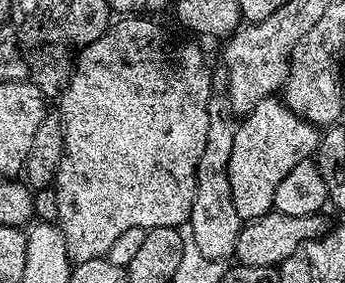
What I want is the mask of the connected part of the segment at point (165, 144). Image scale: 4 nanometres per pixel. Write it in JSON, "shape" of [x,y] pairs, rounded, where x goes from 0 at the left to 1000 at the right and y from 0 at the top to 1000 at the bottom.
{"shape":[[[359,57],[351,78],[328,74],[307,117],[284,127],[284,141],[272,141],[272,155],[261,155],[243,177],[220,194],[220,216],[209,240],[209,265],[197,286],[197,304],[186,329],[168,350],[168,399],[180,428],[186,428],[186,534],[174,555],[174,580],[162,590],[162,625],[157,633],[157,668],[168,693],[168,763],[162,784],[174,802],[180,834],[191,834],[191,890],[203,905],[209,929],[246,926],[249,919],[272,919],[275,912],[299,912],[319,890],[319,873],[330,866],[330,848],[342,848],[342,834],[354,834],[354,820],[371,816],[377,806],[412,806],[414,813],[443,813],[461,799],[525,802],[536,795],[557,746],[562,721],[562,678],[568,675],[568,583],[586,551],[586,523],[597,523],[597,466],[609,438],[609,410],[603,406],[603,378],[617,357],[614,346],[614,247],[603,237],[603,219],[591,208],[591,191],[557,148],[499,148],[499,134],[461,92],[452,78],[438,78],[429,57]]]}

